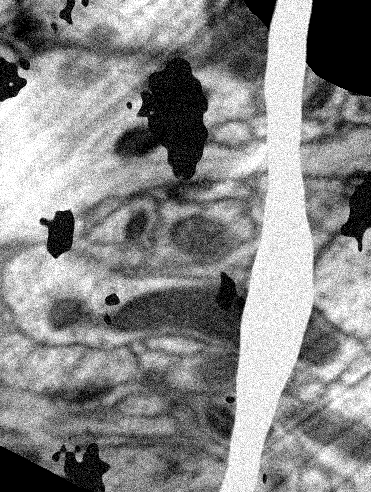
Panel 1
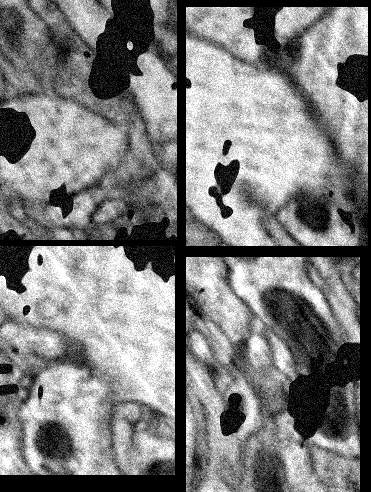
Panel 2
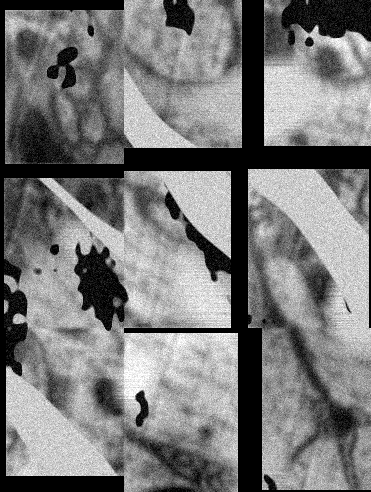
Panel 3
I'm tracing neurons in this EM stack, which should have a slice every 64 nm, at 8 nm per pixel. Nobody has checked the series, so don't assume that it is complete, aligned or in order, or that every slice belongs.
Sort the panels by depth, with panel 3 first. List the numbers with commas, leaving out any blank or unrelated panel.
3, 2, 1

